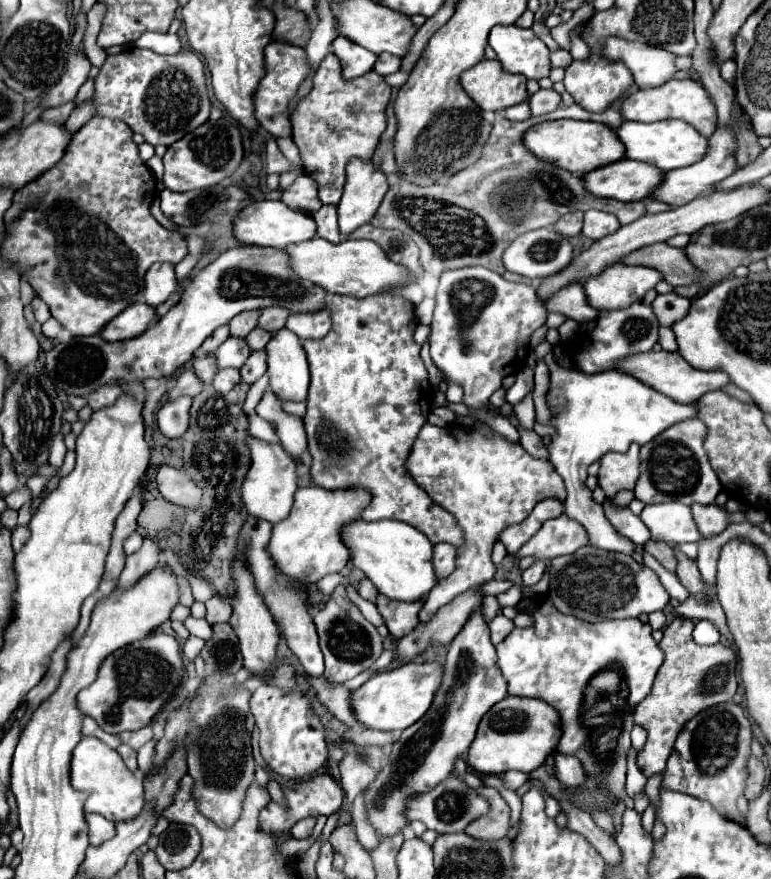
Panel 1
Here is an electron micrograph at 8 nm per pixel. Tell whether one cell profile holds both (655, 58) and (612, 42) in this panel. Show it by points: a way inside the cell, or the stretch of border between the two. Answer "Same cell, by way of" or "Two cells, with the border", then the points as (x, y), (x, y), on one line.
Same cell, by way of (633, 54)

